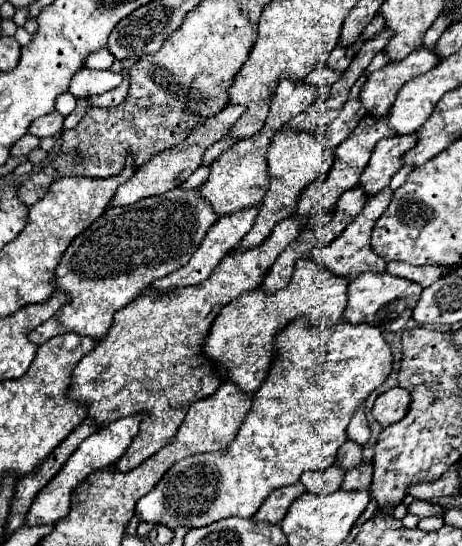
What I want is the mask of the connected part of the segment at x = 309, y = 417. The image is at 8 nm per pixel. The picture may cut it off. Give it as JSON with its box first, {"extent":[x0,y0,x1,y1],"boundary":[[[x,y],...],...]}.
{"extent":[136,317,392,529],"boundary":[[[298,317],[276,337],[276,351],[278,357],[264,385],[256,391],[254,405],[236,439],[216,453],[192,455],[174,463],[162,481],[138,501],[136,513],[142,521],[176,529],[180,525],[204,527],[226,517],[254,517],[262,501],[274,489],[296,483],[304,471],[326,471],[334,465],[336,453],[346,441],[352,415],[392,373],[390,345],[384,341],[378,327],[364,321],[356,325],[340,321],[332,327],[312,327],[304,317]]]}

